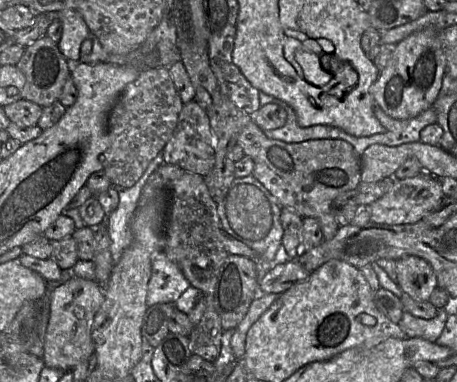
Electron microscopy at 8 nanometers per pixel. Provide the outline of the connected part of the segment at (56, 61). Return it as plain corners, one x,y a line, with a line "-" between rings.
44,35
28,45
16,66
26,78
22,99
47,107
62,94
70,74
70,63
58,44

